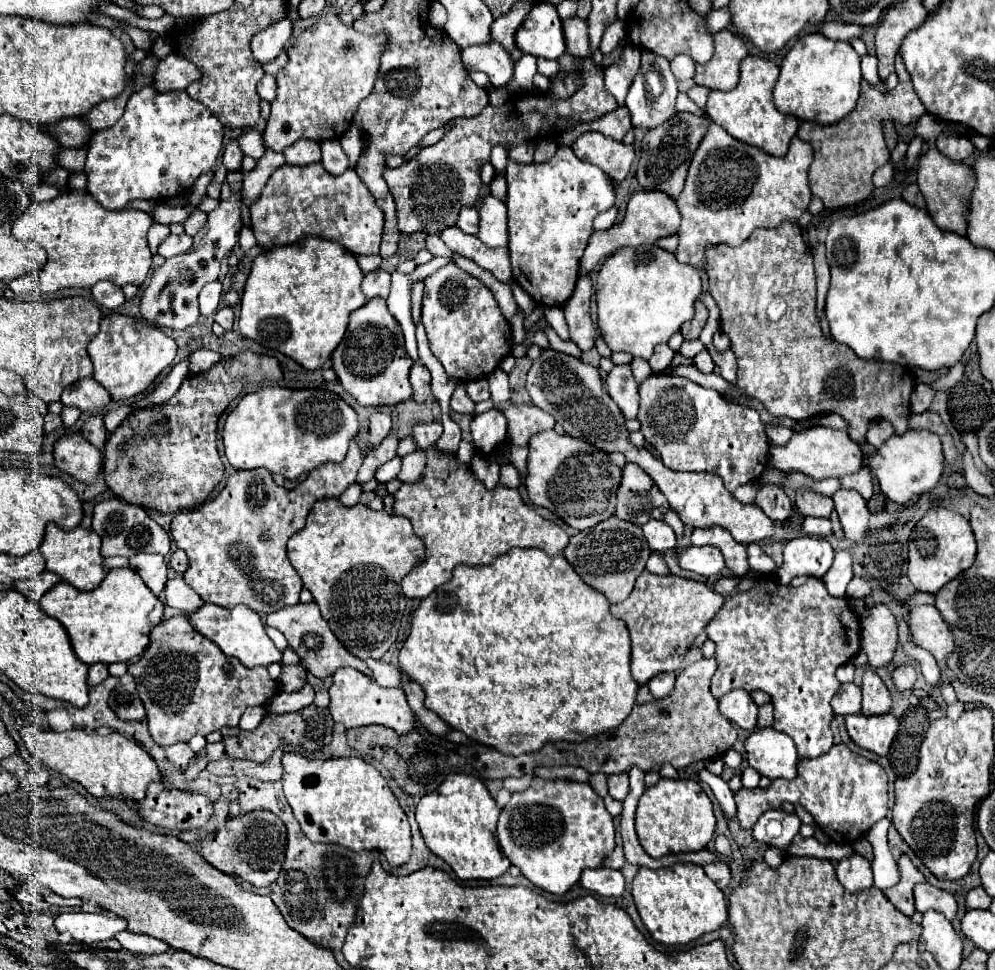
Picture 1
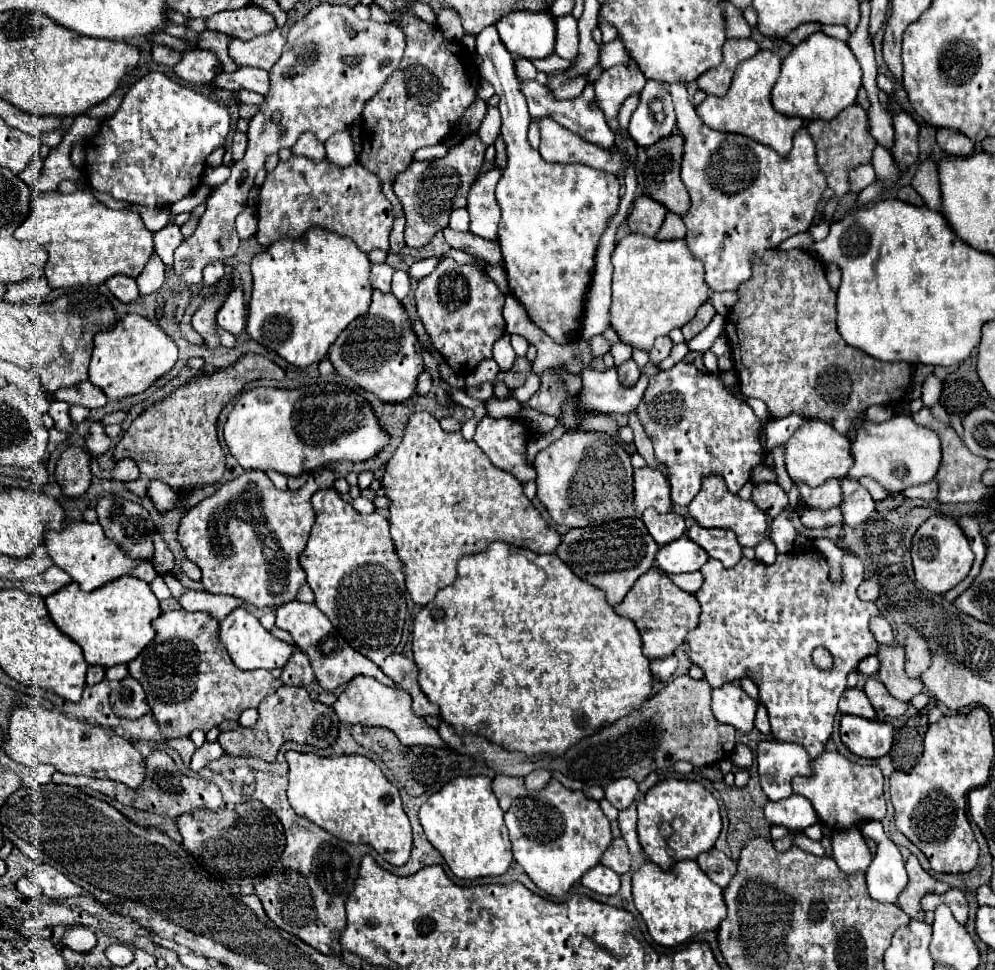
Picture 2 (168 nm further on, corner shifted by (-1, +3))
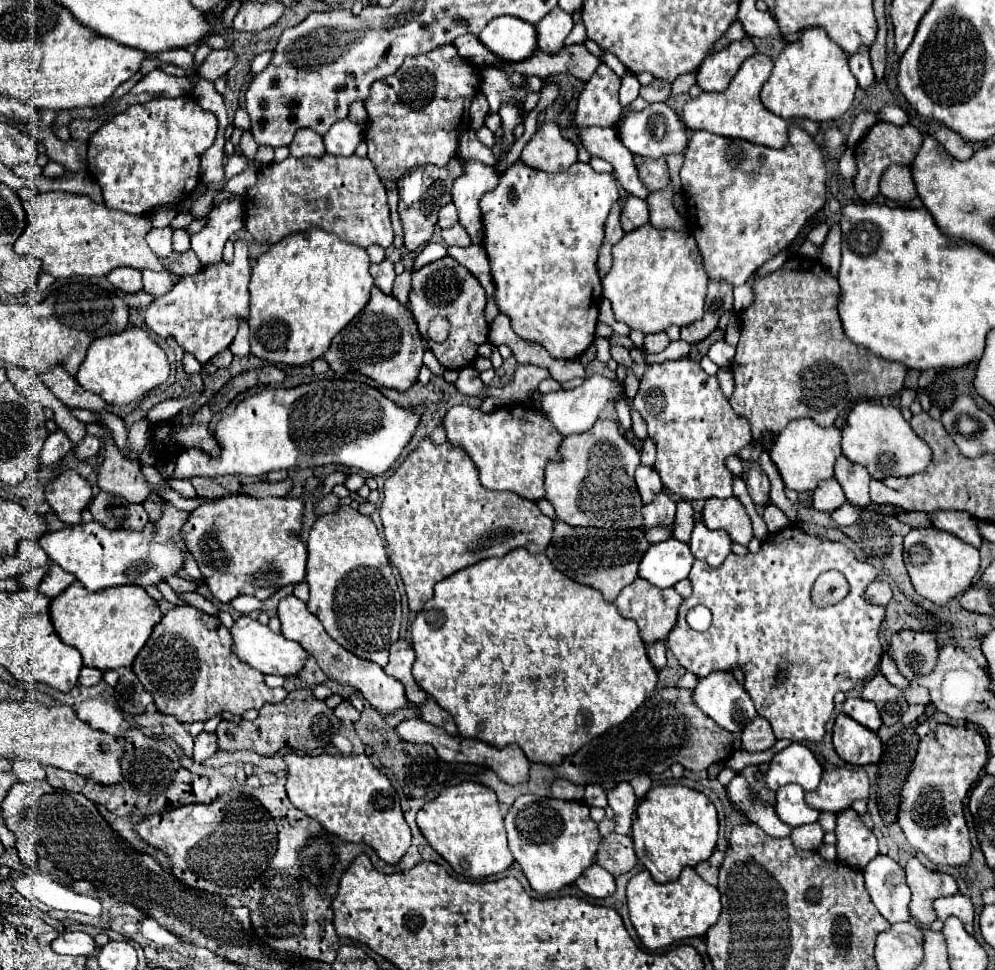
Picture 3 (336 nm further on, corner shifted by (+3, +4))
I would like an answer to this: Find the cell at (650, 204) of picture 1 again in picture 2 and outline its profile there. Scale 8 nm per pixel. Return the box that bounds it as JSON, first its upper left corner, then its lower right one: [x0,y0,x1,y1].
[628,196,666,236]

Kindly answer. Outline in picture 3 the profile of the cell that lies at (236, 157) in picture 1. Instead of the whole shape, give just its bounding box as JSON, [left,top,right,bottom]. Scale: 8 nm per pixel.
[240,131,258,161]

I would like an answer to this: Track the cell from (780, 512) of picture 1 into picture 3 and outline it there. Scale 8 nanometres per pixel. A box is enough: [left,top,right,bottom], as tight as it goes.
[744,463,770,507]

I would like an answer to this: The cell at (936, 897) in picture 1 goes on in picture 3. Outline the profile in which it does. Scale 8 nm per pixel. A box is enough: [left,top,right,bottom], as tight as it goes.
[934,893,974,933]

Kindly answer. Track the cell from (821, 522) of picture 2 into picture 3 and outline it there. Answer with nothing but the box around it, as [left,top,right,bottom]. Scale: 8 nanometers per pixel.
[832,503,860,525]

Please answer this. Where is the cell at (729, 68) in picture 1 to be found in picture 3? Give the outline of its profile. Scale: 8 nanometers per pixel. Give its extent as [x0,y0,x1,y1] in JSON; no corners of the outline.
[696,37,756,91]

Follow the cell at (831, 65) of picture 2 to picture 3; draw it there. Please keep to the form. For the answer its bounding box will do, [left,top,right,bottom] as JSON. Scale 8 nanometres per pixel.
[760,27,858,121]

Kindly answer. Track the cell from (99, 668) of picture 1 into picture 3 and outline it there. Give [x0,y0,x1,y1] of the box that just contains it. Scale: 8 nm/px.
[80,667,102,685]

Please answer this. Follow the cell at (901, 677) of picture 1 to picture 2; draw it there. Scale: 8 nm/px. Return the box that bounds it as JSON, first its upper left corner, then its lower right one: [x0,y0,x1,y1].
[904,634,932,678]

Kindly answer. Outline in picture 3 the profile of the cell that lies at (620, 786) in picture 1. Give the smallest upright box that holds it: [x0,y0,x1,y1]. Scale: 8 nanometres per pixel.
[606,781,636,833]

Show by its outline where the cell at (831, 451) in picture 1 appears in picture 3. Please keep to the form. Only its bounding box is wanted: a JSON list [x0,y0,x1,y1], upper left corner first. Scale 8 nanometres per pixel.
[770,419,840,491]

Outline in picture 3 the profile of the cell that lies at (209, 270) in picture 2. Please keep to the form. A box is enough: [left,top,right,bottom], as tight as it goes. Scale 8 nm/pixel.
[192,199,244,265]

